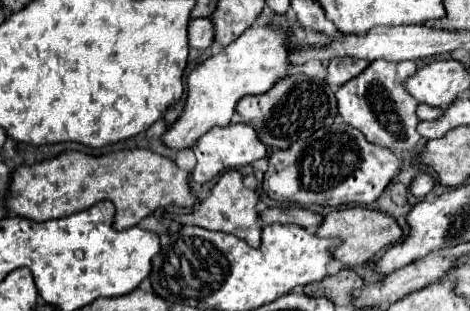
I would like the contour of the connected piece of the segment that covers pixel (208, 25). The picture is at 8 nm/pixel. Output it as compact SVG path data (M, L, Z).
M190 19L188 25L188 43L194 49L208 49L214 41L214 23L212 19Z

